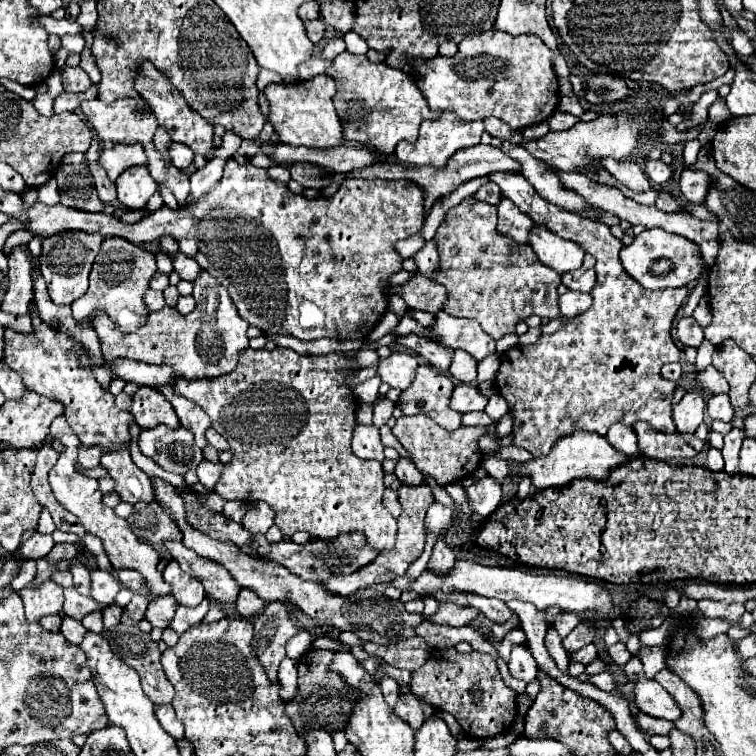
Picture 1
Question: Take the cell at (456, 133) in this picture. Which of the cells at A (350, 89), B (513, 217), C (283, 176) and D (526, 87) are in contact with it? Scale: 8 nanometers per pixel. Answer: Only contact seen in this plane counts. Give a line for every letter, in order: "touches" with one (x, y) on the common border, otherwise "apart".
A: touches (410, 141)
B: apart
C: apart
D: touches (461, 118)

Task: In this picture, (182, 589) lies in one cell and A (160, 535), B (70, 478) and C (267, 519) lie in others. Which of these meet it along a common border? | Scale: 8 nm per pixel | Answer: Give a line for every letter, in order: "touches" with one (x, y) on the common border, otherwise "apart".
A: apart
B: touches (167, 583)
C: apart

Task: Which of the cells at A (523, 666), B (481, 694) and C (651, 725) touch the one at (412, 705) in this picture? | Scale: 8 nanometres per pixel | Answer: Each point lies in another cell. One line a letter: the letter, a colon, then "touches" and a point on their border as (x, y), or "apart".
A: apart
B: touches (413, 692)
C: apart

